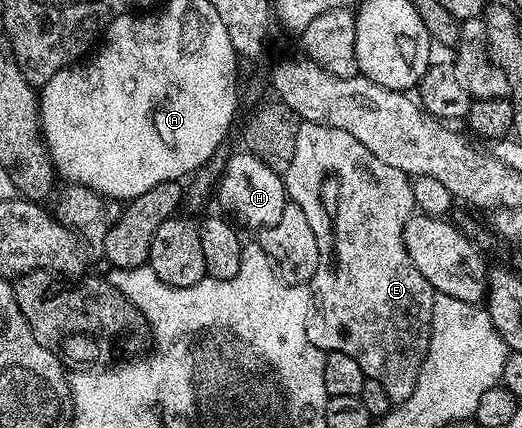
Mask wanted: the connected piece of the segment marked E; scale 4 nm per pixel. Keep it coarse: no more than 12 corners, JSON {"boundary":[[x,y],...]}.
{"boundary":[[301,123],[282,175],[314,230],[306,334],[393,405],[436,292],[407,172]]}

